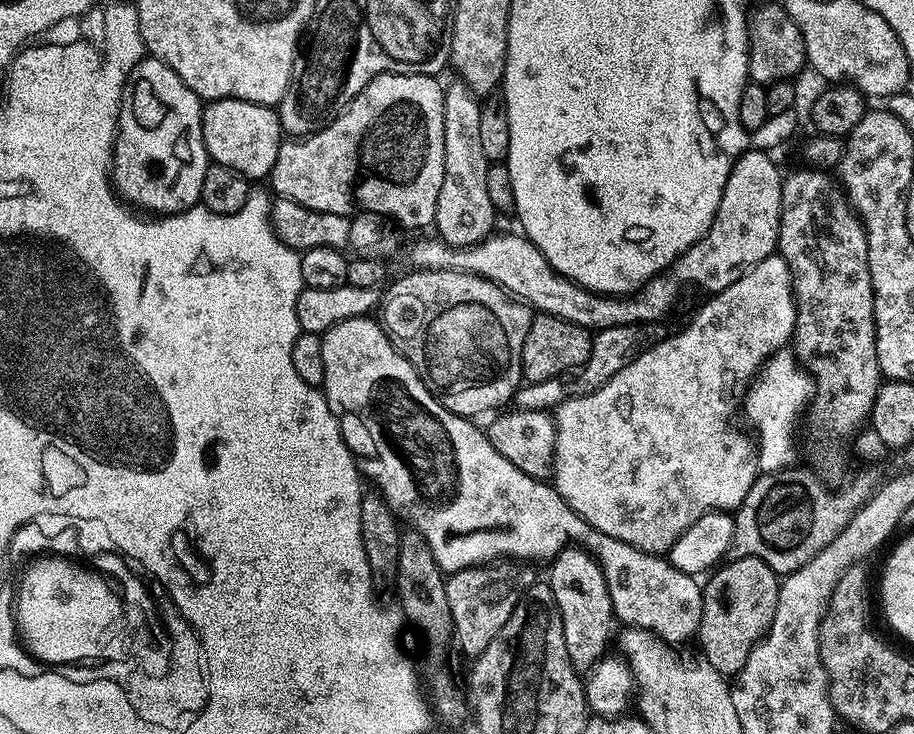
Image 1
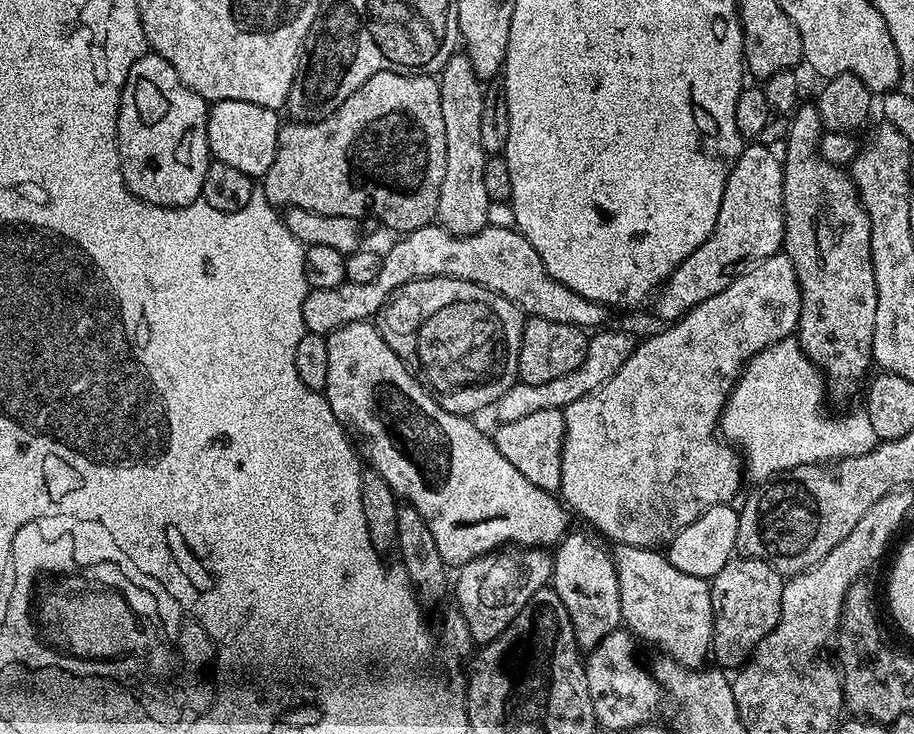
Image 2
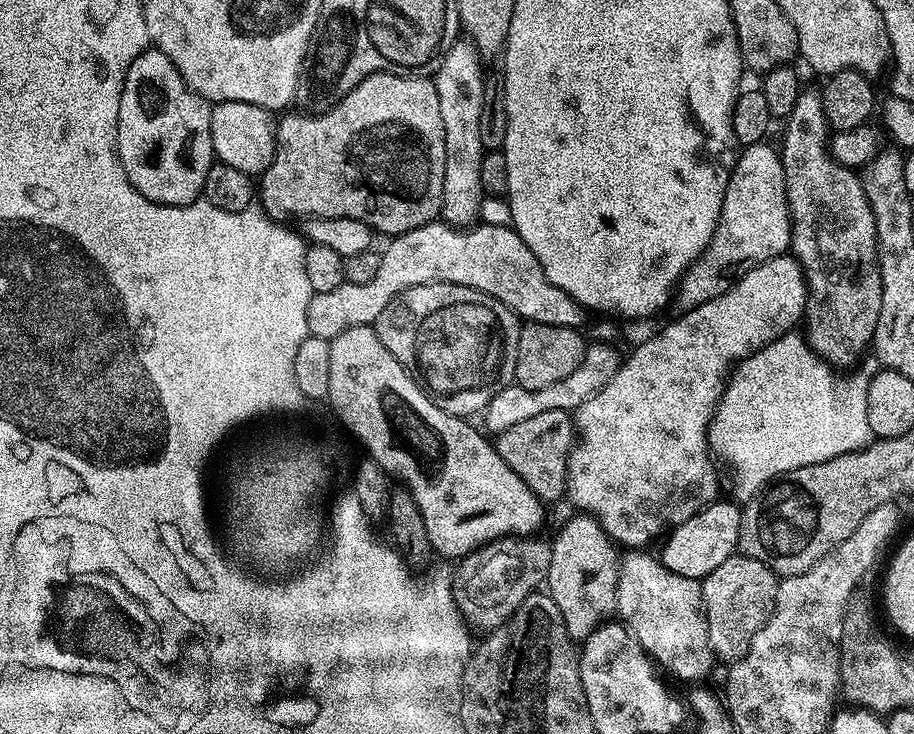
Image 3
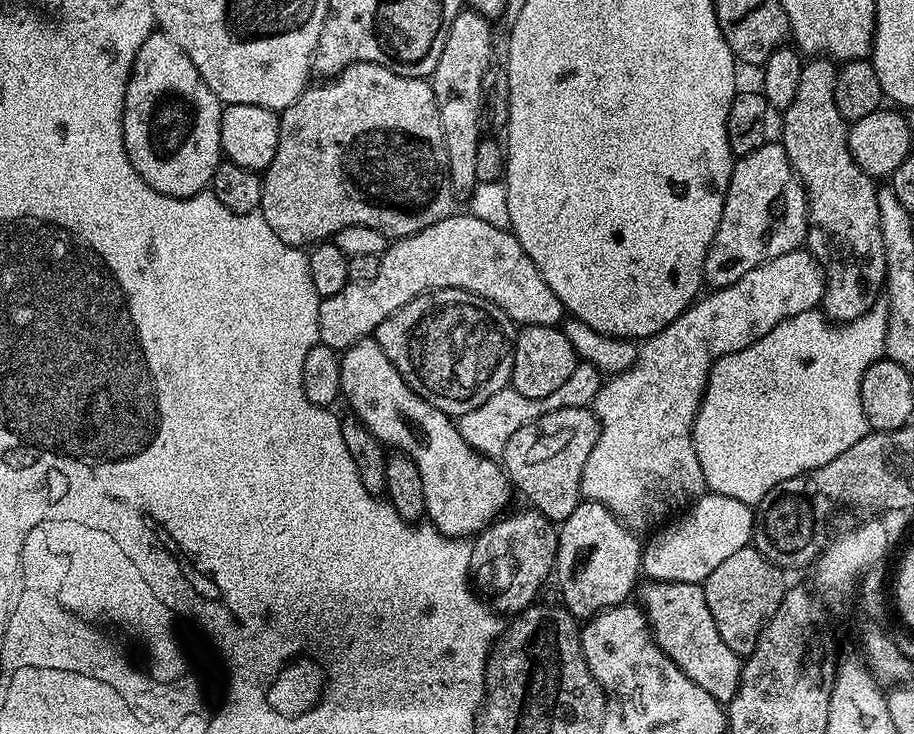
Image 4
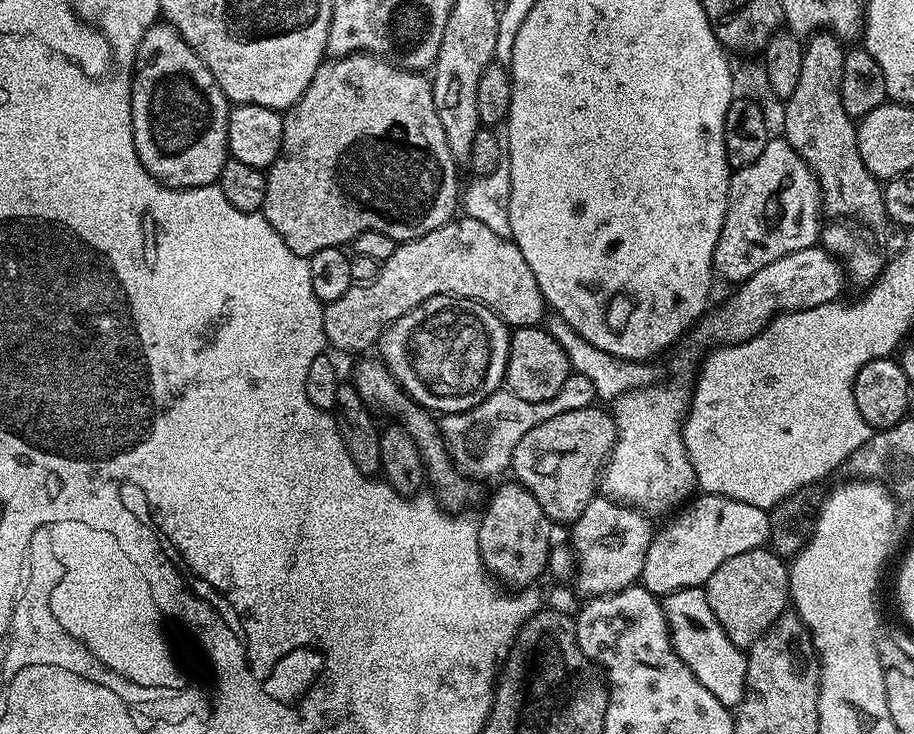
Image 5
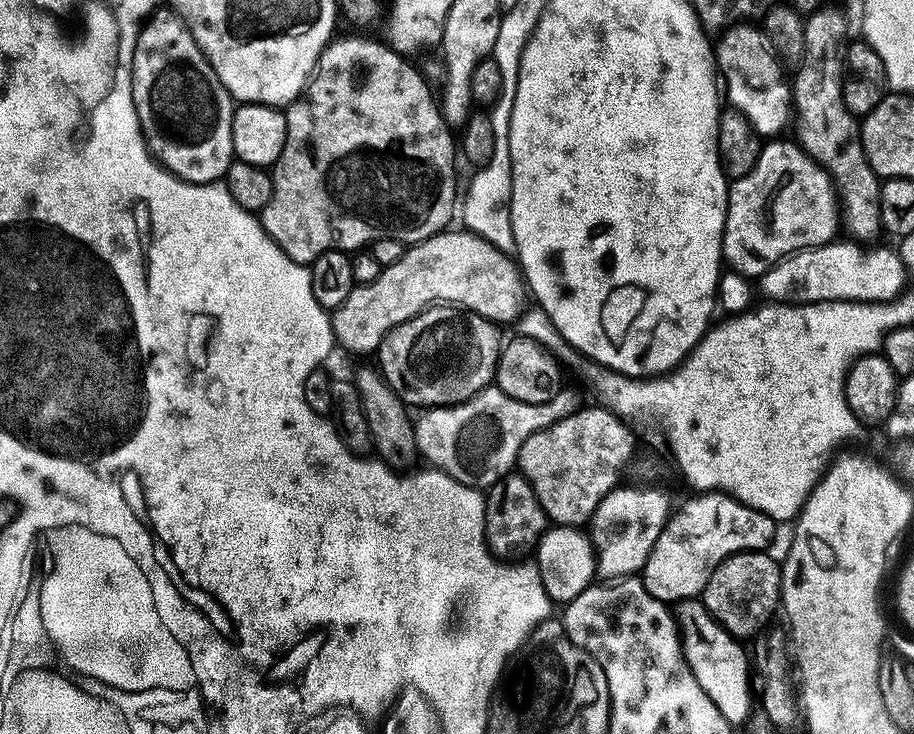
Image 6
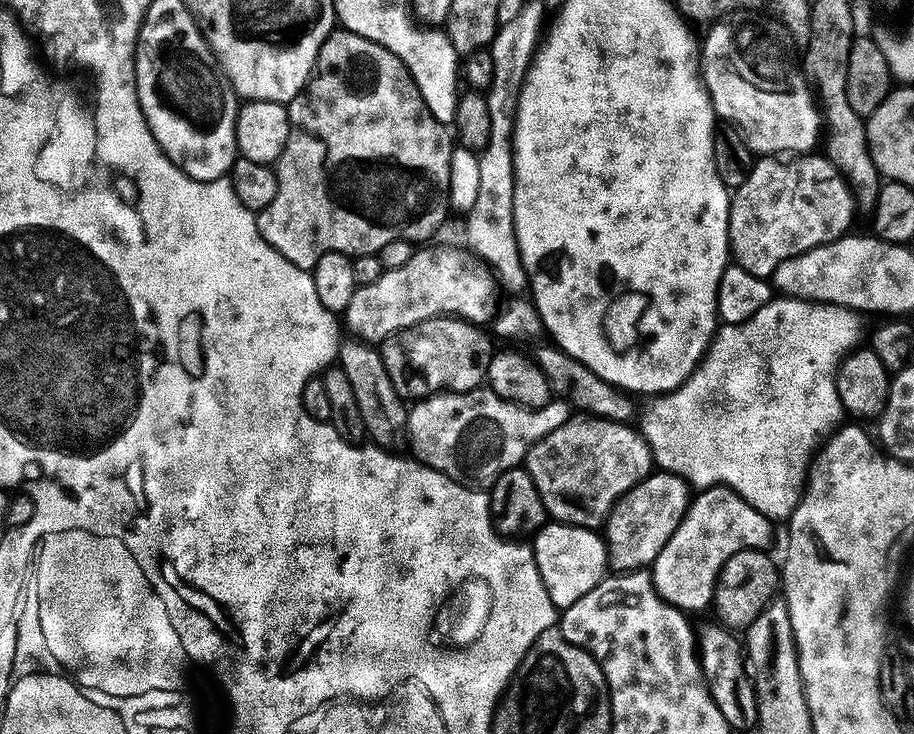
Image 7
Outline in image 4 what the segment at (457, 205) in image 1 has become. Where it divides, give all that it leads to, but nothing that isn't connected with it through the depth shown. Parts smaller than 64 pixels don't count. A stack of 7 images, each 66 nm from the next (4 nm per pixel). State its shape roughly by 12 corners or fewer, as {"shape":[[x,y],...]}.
{"shape":[[461,10],[430,77],[452,190],[471,196],[491,27]]}

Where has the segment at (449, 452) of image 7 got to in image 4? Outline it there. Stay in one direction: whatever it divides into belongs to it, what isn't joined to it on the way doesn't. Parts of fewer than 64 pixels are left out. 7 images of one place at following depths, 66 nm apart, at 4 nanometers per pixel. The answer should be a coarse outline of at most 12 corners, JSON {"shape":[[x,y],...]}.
{"shape":[[577,363],[546,398],[511,386],[462,414],[475,452],[496,458],[522,426],[559,408],[589,407],[602,373]]}

